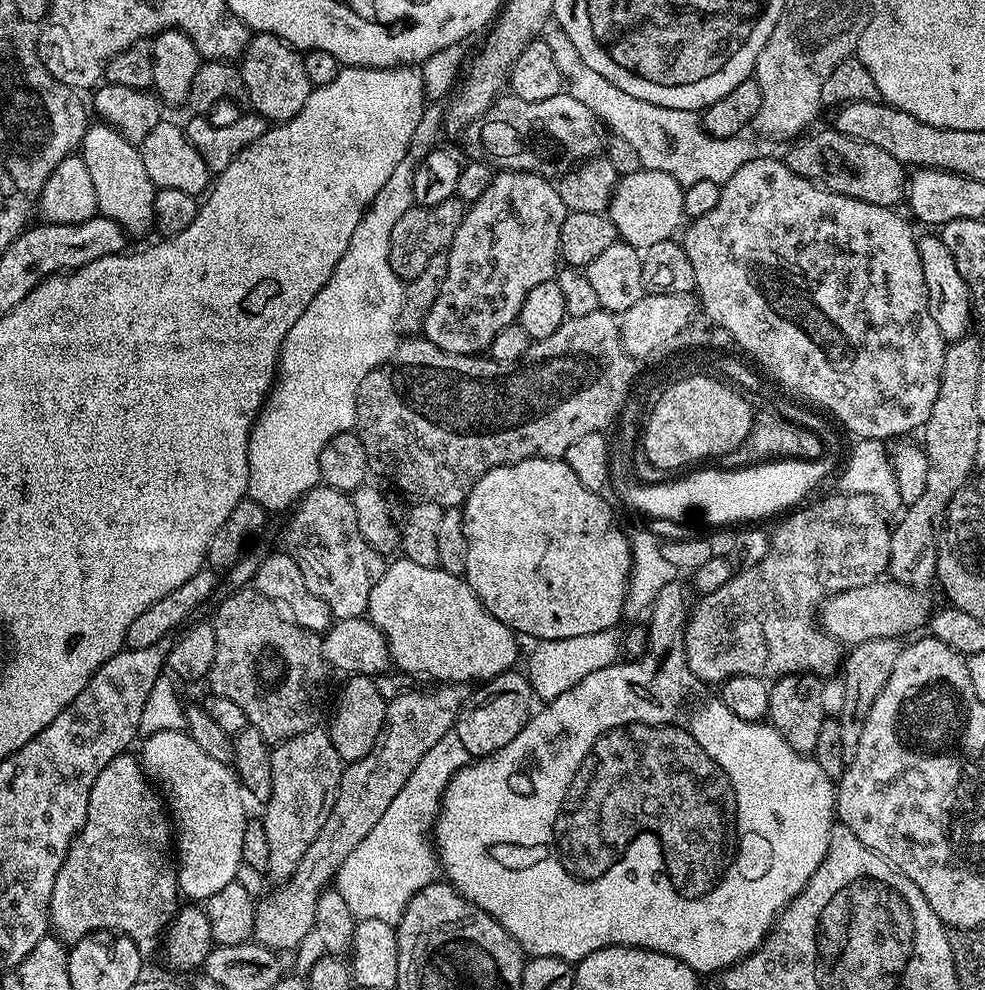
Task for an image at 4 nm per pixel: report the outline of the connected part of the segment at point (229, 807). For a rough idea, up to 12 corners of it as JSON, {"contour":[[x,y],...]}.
{"contour":[[184,730],[143,737],[189,901],[230,886],[245,793]]}

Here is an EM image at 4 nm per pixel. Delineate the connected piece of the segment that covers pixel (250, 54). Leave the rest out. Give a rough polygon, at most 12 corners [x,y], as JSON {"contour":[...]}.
{"contour":[[270,32],[238,67],[251,111],[293,120],[313,90],[303,55]]}

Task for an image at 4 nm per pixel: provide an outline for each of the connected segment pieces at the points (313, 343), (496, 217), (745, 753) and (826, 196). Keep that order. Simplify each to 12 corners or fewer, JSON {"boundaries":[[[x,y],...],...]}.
{"boundaries":[[[425,107],[346,254],[280,347],[247,499],[287,513],[396,353],[390,230],[442,136]],[[497,171],[446,249],[423,339],[466,356],[557,275],[556,184]],[[643,656],[454,773],[447,883],[529,957],[715,974],[836,784]],[[757,154],[682,232],[705,315],[862,440],[946,341],[896,212]]]}

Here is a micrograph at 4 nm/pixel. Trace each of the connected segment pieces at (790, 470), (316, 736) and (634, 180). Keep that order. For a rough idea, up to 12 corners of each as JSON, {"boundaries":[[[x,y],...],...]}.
{"boundaries":[[[828,464],[708,467],[622,496],[660,520],[756,522],[799,505]],[[320,726],[271,749],[267,875],[294,874],[346,764]],[[642,166],[617,179],[606,214],[623,243],[671,240],[684,188]]]}

